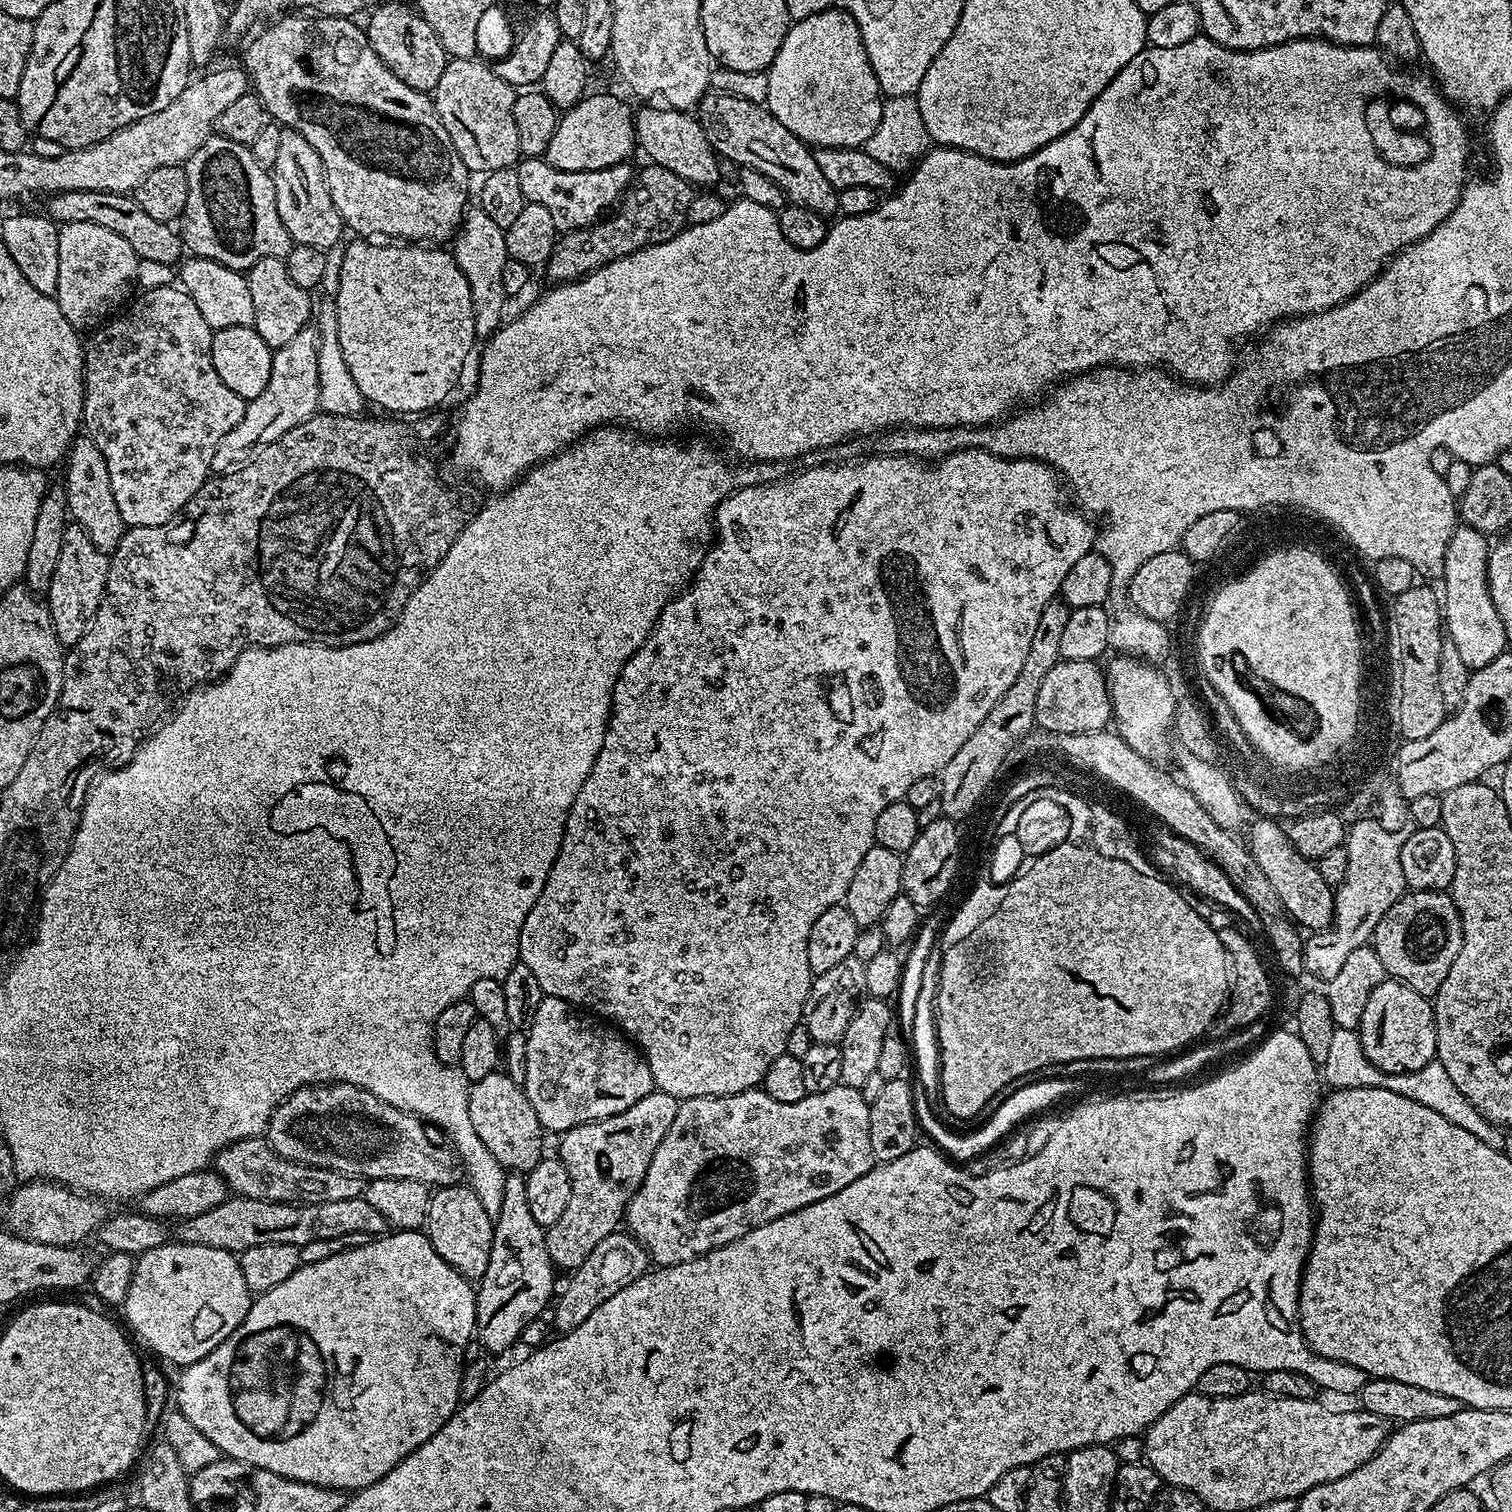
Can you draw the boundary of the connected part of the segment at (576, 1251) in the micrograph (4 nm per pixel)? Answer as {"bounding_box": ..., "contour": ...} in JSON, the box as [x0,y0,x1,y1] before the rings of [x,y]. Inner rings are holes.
{"bounding_box":[547,1090,679,1269],"contour":[[[654,1090],[622,1114],[579,1124],[559,1137],[558,1159],[570,1174],[572,1193],[562,1218],[547,1233],[548,1253],[557,1269],[582,1266],[590,1258],[590,1250],[621,1227],[629,1202],[642,1186],[646,1170],[650,1170],[650,1158],[658,1150],[658,1142],[666,1138],[666,1130],[670,1130],[679,1109],[678,1101],[670,1094]]]}

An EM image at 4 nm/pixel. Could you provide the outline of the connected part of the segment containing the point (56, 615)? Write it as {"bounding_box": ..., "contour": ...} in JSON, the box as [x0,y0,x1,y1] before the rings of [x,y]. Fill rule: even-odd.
{"bounding_box":[46,526,109,646],"contour":[[[69,526],[62,534],[62,550],[58,553],[58,567],[54,582],[46,589],[46,603],[52,625],[61,645],[75,646],[84,637],[98,606],[104,598],[108,577],[109,553],[98,550],[81,528]]]}

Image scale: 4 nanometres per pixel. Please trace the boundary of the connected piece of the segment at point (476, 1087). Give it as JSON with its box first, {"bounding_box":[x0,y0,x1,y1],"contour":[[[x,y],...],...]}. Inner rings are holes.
{"bounding_box":[468,1070,545,1174],"contour":[[[497,1070],[475,1081],[469,1087],[468,1101],[470,1123],[501,1168],[512,1174],[527,1174],[538,1166],[540,1160],[545,1159],[544,1127],[538,1122],[538,1114],[534,1114],[534,1106],[530,1106],[530,1098],[526,1098],[523,1087],[515,1084],[507,1071]]]}

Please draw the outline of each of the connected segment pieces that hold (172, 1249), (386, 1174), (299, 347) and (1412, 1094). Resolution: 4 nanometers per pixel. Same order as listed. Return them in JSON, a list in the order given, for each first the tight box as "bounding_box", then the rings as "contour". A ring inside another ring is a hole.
[{"bounding_box":[122,1242,254,1366],"contour":[[[169,1242],[140,1253],[122,1311],[128,1319],[127,1327],[132,1327],[157,1352],[155,1355],[160,1360],[170,1359],[187,1366],[206,1358],[206,1354],[210,1354],[218,1345],[226,1342],[234,1330],[238,1330],[252,1309],[253,1299],[254,1293],[246,1286],[239,1259],[233,1253],[210,1246]]]},{"bounding_box":[266,1084,462,1186],"contour":[[[313,1084],[300,1088],[276,1108],[268,1123],[266,1139],[282,1158],[290,1162],[334,1170],[343,1176],[363,1178],[365,1181],[406,1178],[429,1186],[452,1186],[462,1176],[461,1165],[448,1137],[436,1125],[398,1110],[353,1084]]]},{"bounding_box":[212,326,320,470],"contour":[[[309,326],[298,330],[298,334],[294,334],[294,338],[290,338],[290,342],[286,342],[286,346],[273,351],[270,382],[266,382],[266,390],[262,390],[262,394],[258,394],[258,398],[245,403],[242,422],[238,422],[238,426],[234,426],[234,430],[230,430],[230,434],[226,434],[226,438],[222,438],[222,442],[218,442],[218,450],[214,450],[212,459],[213,469],[231,470],[247,464],[257,449],[265,448],[270,442],[282,438],[282,434],[286,434],[286,430],[298,426],[306,418],[317,415],[320,399],[318,398],[318,378],[316,377],[316,345],[319,343],[319,331],[315,327]]]},{"bounding_box":[1322,1028,1505,1149],"contour":[[[1337,1028],[1333,1030],[1333,1038],[1330,1043],[1330,1051],[1327,1052],[1327,1059],[1322,1065],[1322,1080],[1331,1089],[1337,1088],[1385,1088],[1394,1090],[1394,1094],[1402,1094],[1406,1098],[1414,1098],[1414,1102],[1422,1102],[1422,1106],[1430,1106],[1430,1110],[1438,1110],[1442,1118],[1454,1122],[1454,1126],[1462,1126],[1462,1130],[1470,1130],[1474,1138],[1482,1138],[1491,1148],[1503,1149],[1505,1133],[1495,1124],[1491,1124],[1486,1118],[1482,1118],[1473,1104],[1454,1086],[1450,1074],[1446,1074],[1446,1066],[1442,1066],[1440,1061],[1435,1059],[1430,1061],[1422,1070],[1417,1072],[1403,1072],[1394,1074],[1393,1072],[1383,1072],[1378,1070],[1366,1058],[1362,1050],[1362,1042],[1359,1035],[1350,1028]]]}]

